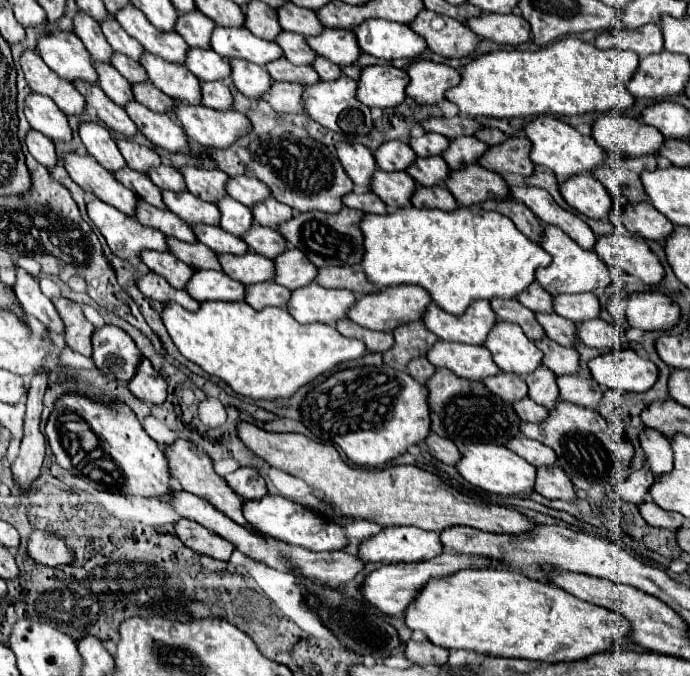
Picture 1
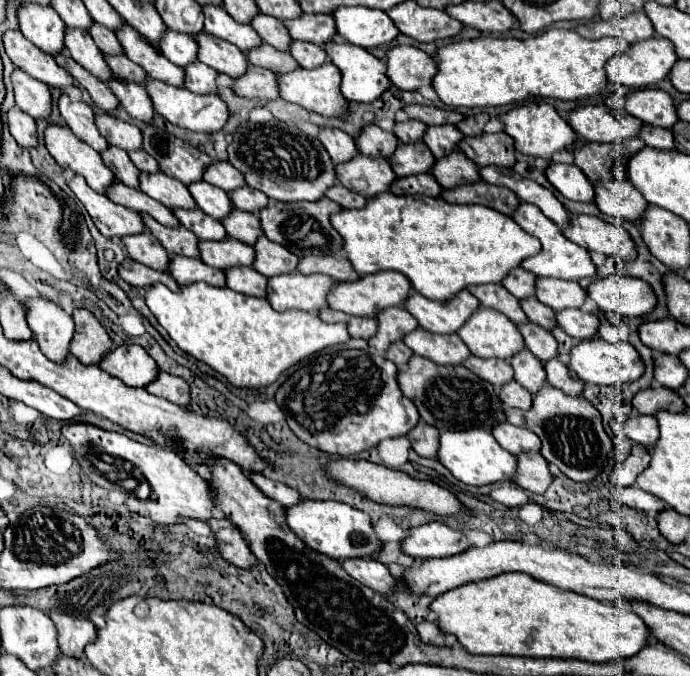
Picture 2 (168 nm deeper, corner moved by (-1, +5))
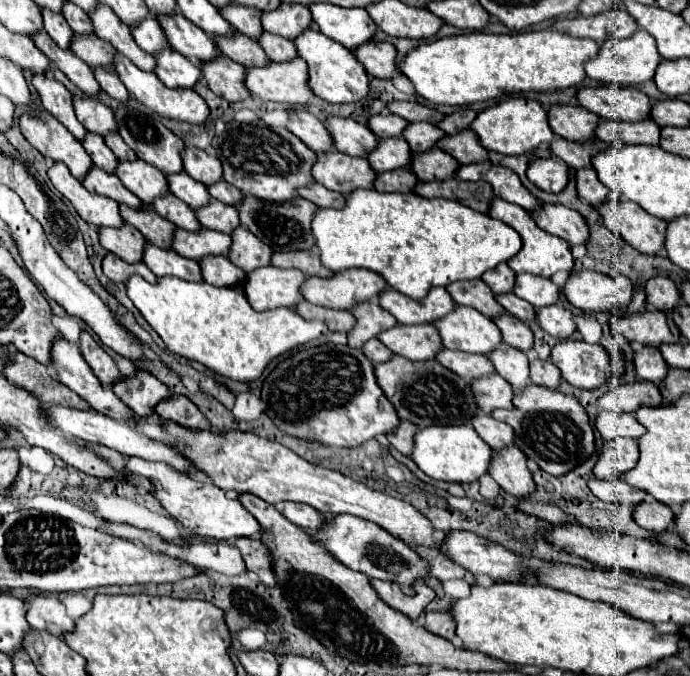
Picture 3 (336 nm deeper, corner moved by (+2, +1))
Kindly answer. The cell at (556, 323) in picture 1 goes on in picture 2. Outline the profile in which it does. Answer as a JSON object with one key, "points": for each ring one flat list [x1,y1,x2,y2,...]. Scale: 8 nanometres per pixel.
{"points":[[527,297,527,299,521,299,521,309,525,311,527,319,541,325,543,329,553,329,557,325,555,321,555,311,547,305,543,305,537,297]]}

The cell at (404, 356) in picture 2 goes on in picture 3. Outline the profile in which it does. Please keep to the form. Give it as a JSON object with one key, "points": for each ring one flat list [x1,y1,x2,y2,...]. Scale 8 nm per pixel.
{"points":[[370,339,366,345,364,345,364,353,366,357,372,361,372,363,386,363,386,359,392,359,394,353,380,341,380,339]]}

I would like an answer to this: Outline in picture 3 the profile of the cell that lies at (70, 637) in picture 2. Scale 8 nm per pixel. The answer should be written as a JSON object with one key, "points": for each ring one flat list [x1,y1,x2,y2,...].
{"points":[[34,597,28,601,28,623,38,629,38,631,48,631,48,633,54,633,58,637,62,637,64,633,70,633,74,631,74,621,66,615,66,607,56,599,56,597]]}

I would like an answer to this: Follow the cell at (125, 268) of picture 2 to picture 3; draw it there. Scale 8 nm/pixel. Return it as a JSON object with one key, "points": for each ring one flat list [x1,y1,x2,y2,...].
{"points":[[108,253,104,257,104,263,102,263,102,269,104,269,104,275,114,281,114,283,122,283,126,281,130,275,140,275,144,277,148,283,156,283,158,277,144,265,144,263,126,263,122,261,118,255,114,253]]}

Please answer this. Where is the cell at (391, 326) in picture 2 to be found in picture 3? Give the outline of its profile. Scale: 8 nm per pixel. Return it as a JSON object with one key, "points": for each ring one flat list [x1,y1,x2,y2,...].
{"points":[[360,303,352,309,352,313,358,323,348,333,348,345,356,347,356,349,362,349,362,345,368,339,378,337,388,327,398,325,398,321,386,309,382,309,378,303]]}

